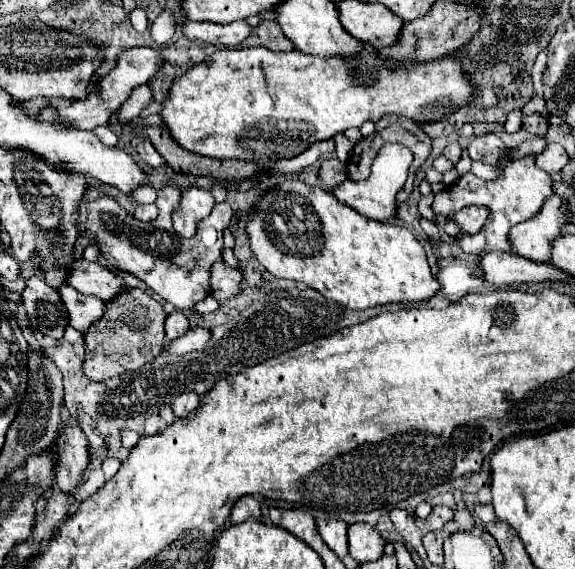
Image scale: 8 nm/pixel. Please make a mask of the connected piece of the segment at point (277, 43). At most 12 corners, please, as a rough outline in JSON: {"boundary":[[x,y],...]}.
{"boundary":[[263,20],[241,46],[293,50],[281,28]]}

